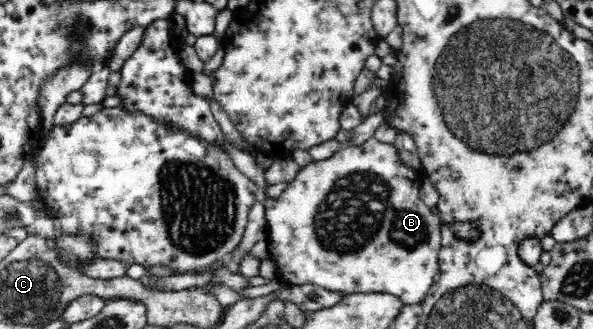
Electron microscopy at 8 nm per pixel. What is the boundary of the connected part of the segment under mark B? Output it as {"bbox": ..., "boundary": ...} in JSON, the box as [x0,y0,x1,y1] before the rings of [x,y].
{"bbox":[256,136,442,305],"boundary":[[[373,136],[369,140],[363,141],[363,144],[343,146],[327,160],[310,162],[297,173],[297,176],[278,198],[267,198],[265,192],[259,190],[256,201],[261,202],[265,207],[268,254],[270,255],[270,260],[275,261],[278,277],[286,285],[315,284],[326,290],[346,295],[381,292],[397,296],[405,305],[423,303],[439,274],[438,252],[439,248],[442,247],[442,236],[440,233],[440,216],[437,213],[433,213],[419,197],[421,183],[422,178],[416,169],[409,168],[402,163],[394,144],[380,142]]]}

